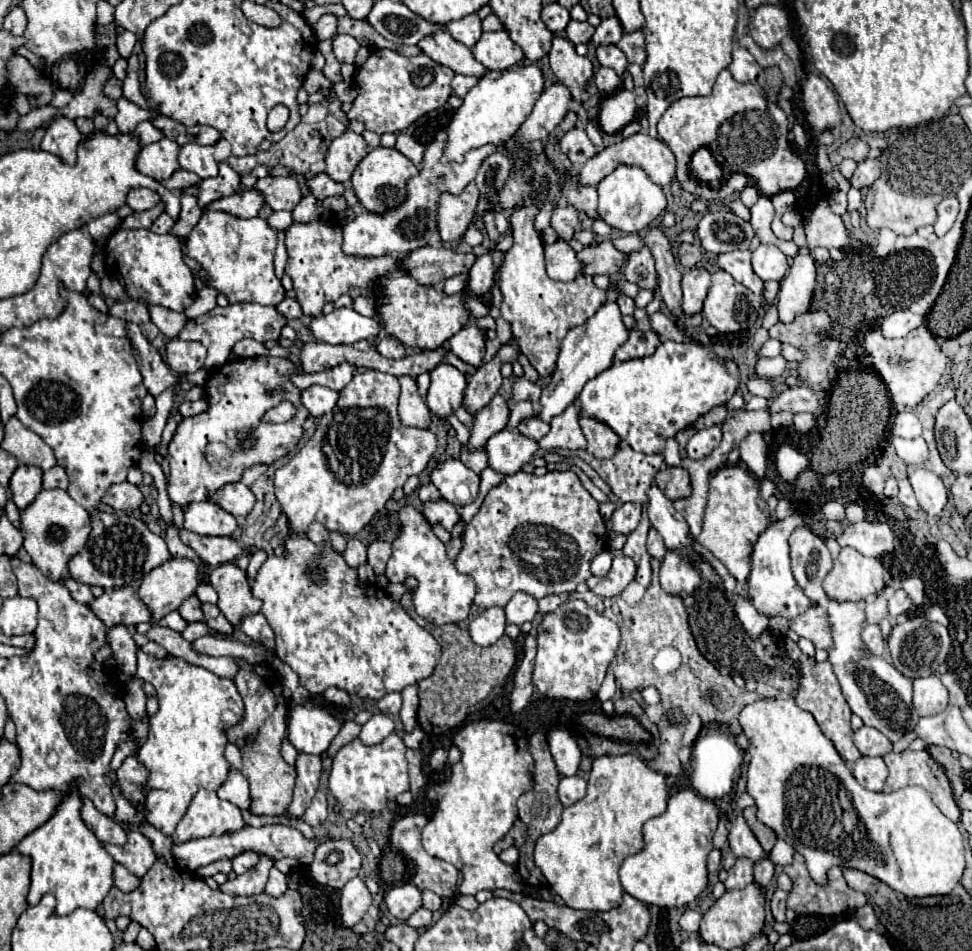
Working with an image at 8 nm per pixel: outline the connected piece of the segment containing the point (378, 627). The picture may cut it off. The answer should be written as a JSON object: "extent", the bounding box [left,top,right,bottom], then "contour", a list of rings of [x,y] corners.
{"extent":[252,534,442,700],"contour":[[[288,534],[282,556],[268,556],[258,570],[252,594],[264,602],[260,612],[276,634],[276,656],[298,674],[310,694],[324,694],[326,688],[336,686],[360,698],[380,700],[388,692],[402,692],[408,684],[428,678],[440,660],[442,648],[434,636],[418,626],[382,588],[360,584],[356,568],[344,562],[330,540],[318,546],[302,534]]]}

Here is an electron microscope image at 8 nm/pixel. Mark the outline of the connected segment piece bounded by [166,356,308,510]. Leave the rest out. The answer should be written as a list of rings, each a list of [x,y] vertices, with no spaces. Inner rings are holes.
[[[270,356],[226,362],[208,372],[208,410],[184,418],[168,444],[170,476],[166,480],[166,492],[174,504],[184,510],[192,502],[206,502],[224,484],[238,482],[246,468],[260,462],[272,464],[296,448],[308,410],[300,402],[300,390],[288,382],[288,374],[292,372],[296,372],[292,362]],[[282,400],[294,404],[296,416],[284,424],[262,424],[262,414]]]

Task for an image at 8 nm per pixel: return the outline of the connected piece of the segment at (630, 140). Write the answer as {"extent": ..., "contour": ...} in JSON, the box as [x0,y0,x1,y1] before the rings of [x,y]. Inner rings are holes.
{"extent":[576,132,676,186],"contour":[[[638,132],[634,136],[624,138],[622,142],[616,142],[608,148],[604,148],[602,152],[598,152],[596,156],[592,156],[580,170],[580,174],[576,176],[576,182],[580,186],[598,186],[600,180],[604,176],[608,176],[610,172],[614,172],[618,166],[622,164],[630,164],[630,166],[640,166],[646,170],[646,174],[652,178],[652,182],[656,182],[658,186],[668,186],[676,174],[676,158],[670,150],[670,146],[658,138],[650,138],[646,132]]]}

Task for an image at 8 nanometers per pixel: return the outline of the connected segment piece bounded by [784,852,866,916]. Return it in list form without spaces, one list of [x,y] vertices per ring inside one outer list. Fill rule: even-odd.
[[[800,852],[794,854],[794,862],[790,866],[784,866],[784,872],[792,878],[794,882],[794,888],[790,890],[790,896],[788,896],[788,908],[792,908],[796,914],[816,914],[816,916],[836,916],[836,914],[842,914],[846,910],[856,910],[856,908],[862,908],[866,904],[866,896],[862,892],[856,892],[852,890],[844,876],[842,876],[842,870],[838,866],[832,866],[828,870],[828,878],[824,884],[818,884],[810,878],[808,870],[806,870],[806,862],[804,862],[804,856]]]

